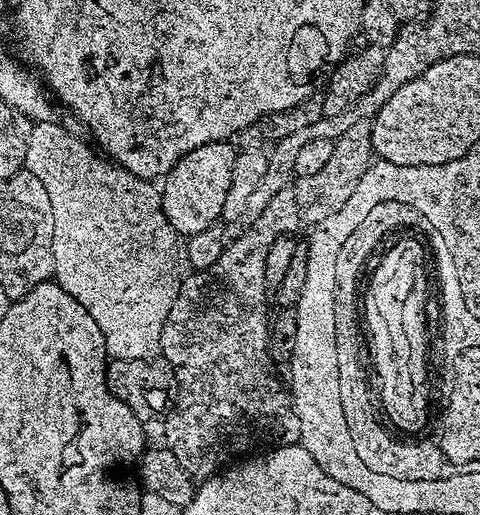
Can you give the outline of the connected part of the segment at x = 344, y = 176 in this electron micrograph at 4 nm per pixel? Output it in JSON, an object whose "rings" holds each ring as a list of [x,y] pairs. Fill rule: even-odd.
{"rings":[[[367,120],[354,122],[350,130],[332,140],[332,145],[334,150],[326,166],[322,166],[322,170],[315,174],[296,176],[286,187],[278,190],[278,194],[270,198],[266,210],[251,217],[252,225],[237,240],[229,239],[225,243],[222,258],[218,258],[214,266],[204,272],[193,271],[188,274],[192,276],[185,275],[181,279],[174,306],[170,306],[170,314],[166,314],[159,355],[172,368],[176,390],[174,411],[163,421],[163,443],[172,451],[174,458],[182,462],[182,470],[186,470],[194,482],[208,480],[237,458],[300,443],[296,408],[285,381],[283,384],[276,377],[278,368],[268,353],[270,289],[266,287],[266,254],[279,236],[292,236],[303,228],[311,230],[318,222],[322,222],[322,218],[330,218],[330,214],[342,210],[342,206],[346,206],[354,194],[358,182],[362,182],[368,167],[374,163],[372,125]]]}

